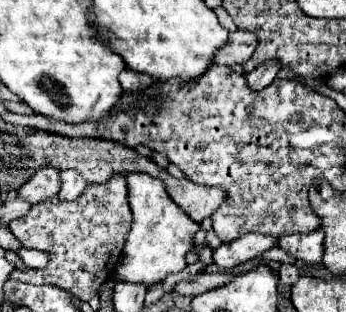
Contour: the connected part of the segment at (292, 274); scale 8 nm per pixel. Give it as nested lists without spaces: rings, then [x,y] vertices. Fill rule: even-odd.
[[[282,265],[278,275],[280,275],[280,283],[286,285],[286,287],[292,287],[298,281],[298,277],[300,277],[298,269],[294,265]]]

